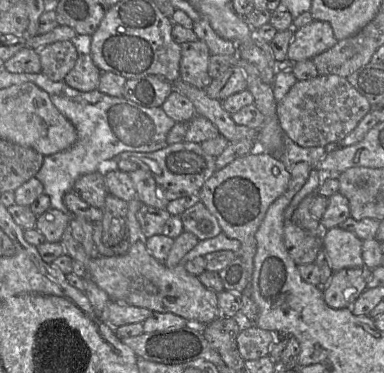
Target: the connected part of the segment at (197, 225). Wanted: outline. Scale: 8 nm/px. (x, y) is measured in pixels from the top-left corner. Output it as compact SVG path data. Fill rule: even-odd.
M201 202L186 209L179 217L184 231L194 234L200 241L222 233L216 217Z

